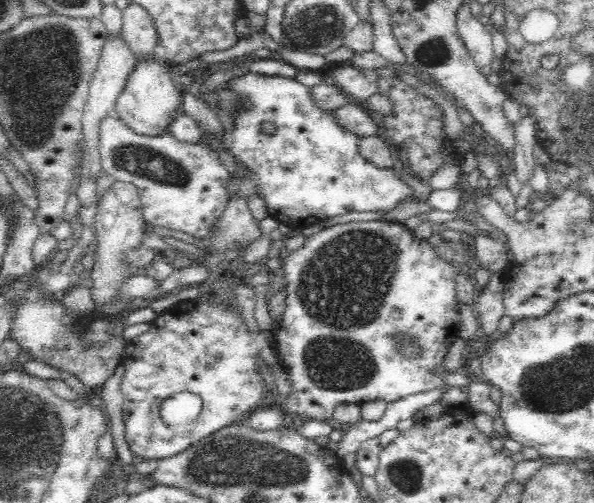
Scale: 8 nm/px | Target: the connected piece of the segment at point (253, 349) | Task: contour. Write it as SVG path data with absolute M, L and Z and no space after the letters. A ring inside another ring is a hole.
M213 294L201 295L196 300L179 301L174 304L149 322L149 331L130 339L123 353L121 390L124 401L120 416L124 424L125 440L137 460L162 461L173 458L207 435L246 417L262 399L262 393L266 388L256 366L256 354L268 345L268 335L262 331L249 333L240 318L240 313L235 314L222 304L212 304L214 298ZM178 391L196 393L203 401L203 410L200 412L196 429L184 437L174 437L166 422L162 421L159 412L162 399Z

